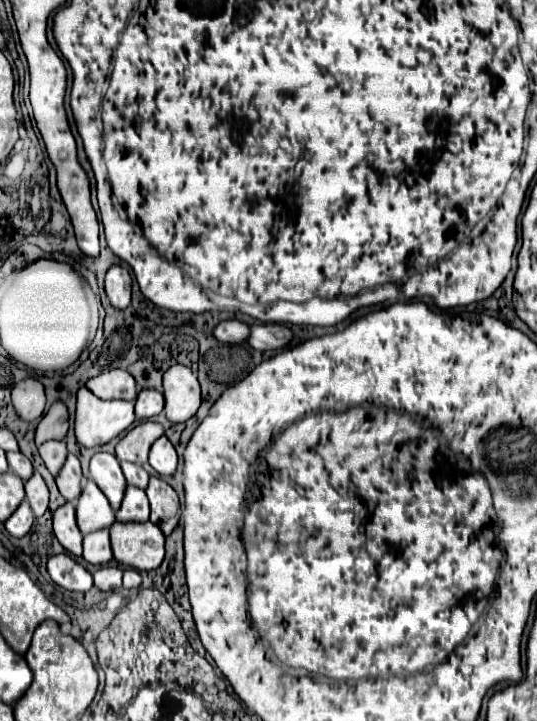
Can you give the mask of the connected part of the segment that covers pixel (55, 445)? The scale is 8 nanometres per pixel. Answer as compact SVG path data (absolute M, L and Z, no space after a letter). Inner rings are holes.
M49 441L49 443L43 443L39 447L39 455L45 461L45 467L55 477L61 471L65 459L67 459L67 445L65 445L65 441Z

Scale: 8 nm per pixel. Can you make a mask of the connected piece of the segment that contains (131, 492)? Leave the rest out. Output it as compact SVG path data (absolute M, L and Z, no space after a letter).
M127 487L121 509L115 513L117 521L147 521L149 519L149 501L143 489Z

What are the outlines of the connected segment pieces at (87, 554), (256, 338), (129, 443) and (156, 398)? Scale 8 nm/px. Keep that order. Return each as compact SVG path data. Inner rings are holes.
M99 529L83 537L83 557L93 565L105 565L113 559L109 545L109 529Z
M255 323L251 325L249 339L245 339L247 345L251 345L257 351L267 351L267 349L279 349L285 347L291 341L291 329L287 325L263 325Z
M145 421L133 427L115 447L115 455L119 461L131 461L145 465L149 447L153 445L155 439L163 435L163 425L157 421Z
M141 389L135 401L137 419L151 419L163 411L163 395L155 389Z

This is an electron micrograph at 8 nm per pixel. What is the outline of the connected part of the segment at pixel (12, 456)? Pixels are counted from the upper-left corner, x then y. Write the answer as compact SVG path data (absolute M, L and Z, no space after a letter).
M7 453L7 461L9 461L11 471L19 475L23 481L27 481L33 475L33 465L23 453Z

